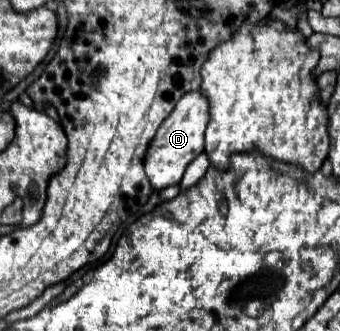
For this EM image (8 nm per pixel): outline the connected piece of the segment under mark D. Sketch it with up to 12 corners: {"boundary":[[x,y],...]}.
{"boundary":[[202,90],[178,100],[144,166],[156,190],[182,180],[202,154]]}

